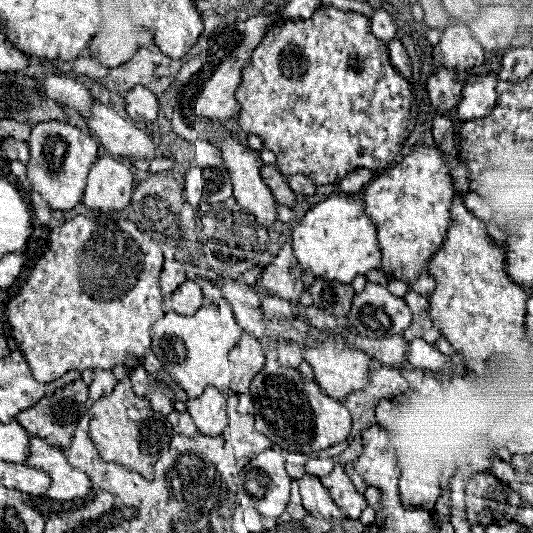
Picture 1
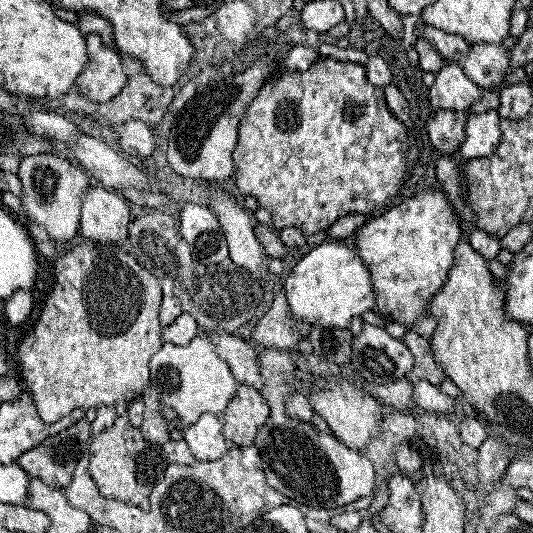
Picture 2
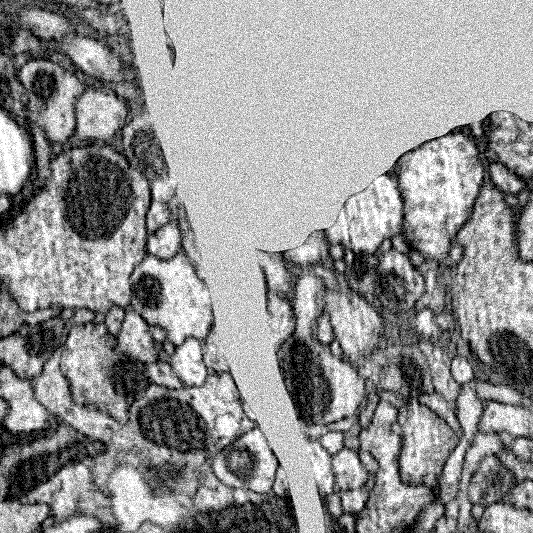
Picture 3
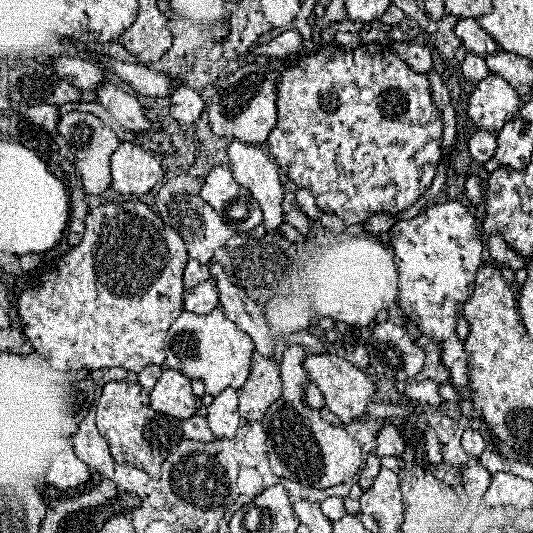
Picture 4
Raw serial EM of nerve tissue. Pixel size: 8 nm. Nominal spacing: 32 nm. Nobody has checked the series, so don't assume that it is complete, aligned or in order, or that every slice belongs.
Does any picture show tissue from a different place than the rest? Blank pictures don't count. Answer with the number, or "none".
none

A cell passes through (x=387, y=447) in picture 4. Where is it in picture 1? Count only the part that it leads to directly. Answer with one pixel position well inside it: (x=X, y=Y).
(x=388, y=414)

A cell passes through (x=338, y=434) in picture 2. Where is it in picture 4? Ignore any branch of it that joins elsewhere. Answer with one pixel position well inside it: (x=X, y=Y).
(x=348, y=392)

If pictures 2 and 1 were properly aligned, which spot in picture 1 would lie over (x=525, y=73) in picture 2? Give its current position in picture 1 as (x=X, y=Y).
(x=531, y=37)

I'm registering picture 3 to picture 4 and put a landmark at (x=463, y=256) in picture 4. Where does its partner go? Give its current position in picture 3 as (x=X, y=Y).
(x=464, y=182)

